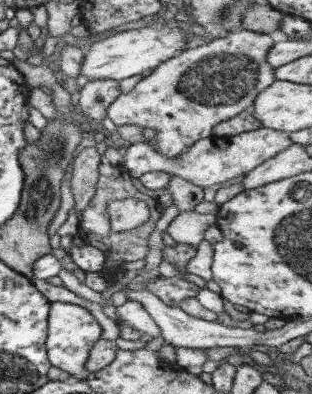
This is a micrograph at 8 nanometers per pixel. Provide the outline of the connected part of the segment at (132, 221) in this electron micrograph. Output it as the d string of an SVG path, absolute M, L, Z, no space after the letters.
M130 198L108 203L111 219L111 229L115 233L122 233L134 229L149 219L147 204L141 198Z

